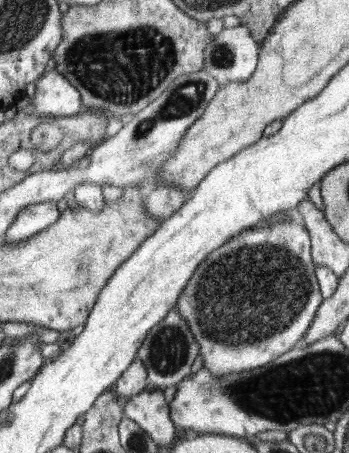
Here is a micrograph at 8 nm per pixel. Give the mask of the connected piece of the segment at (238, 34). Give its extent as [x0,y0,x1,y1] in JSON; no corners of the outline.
[204,24,259,86]

